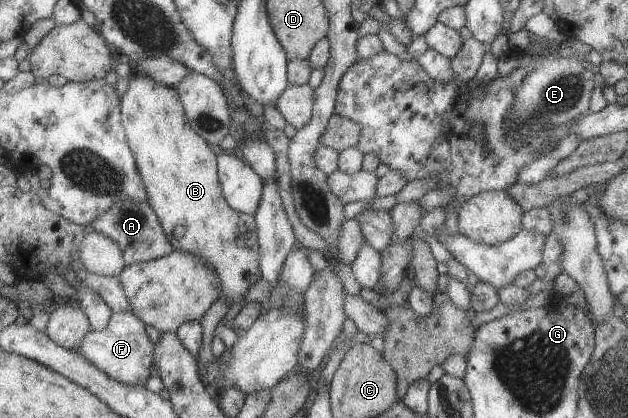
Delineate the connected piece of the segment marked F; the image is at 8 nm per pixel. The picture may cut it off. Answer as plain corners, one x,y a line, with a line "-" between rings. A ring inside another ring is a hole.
112,312
107,325
100,330
87,332
78,343
75,351
85,356
105,375
118,382
143,386
151,375
154,344
147,338
145,324
133,313

